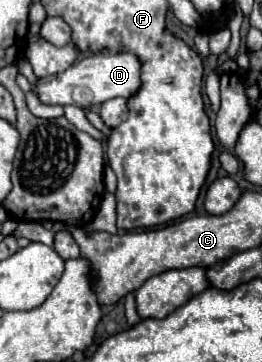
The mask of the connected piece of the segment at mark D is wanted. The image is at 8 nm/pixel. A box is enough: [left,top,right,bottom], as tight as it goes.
[36,51,142,107]

